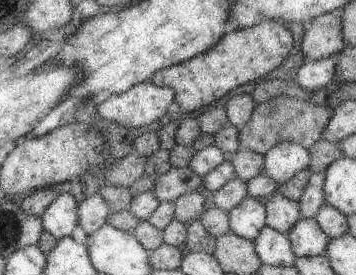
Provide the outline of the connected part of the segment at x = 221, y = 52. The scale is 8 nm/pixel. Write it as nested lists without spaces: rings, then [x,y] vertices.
[[[268,19],[243,29],[228,29],[204,52],[194,55],[178,64],[158,69],[150,78],[157,87],[170,87],[174,91],[173,103],[180,113],[194,114],[198,108],[213,104],[214,100],[224,96],[233,88],[246,82],[264,78],[276,68],[290,50],[292,36],[285,23]]]

